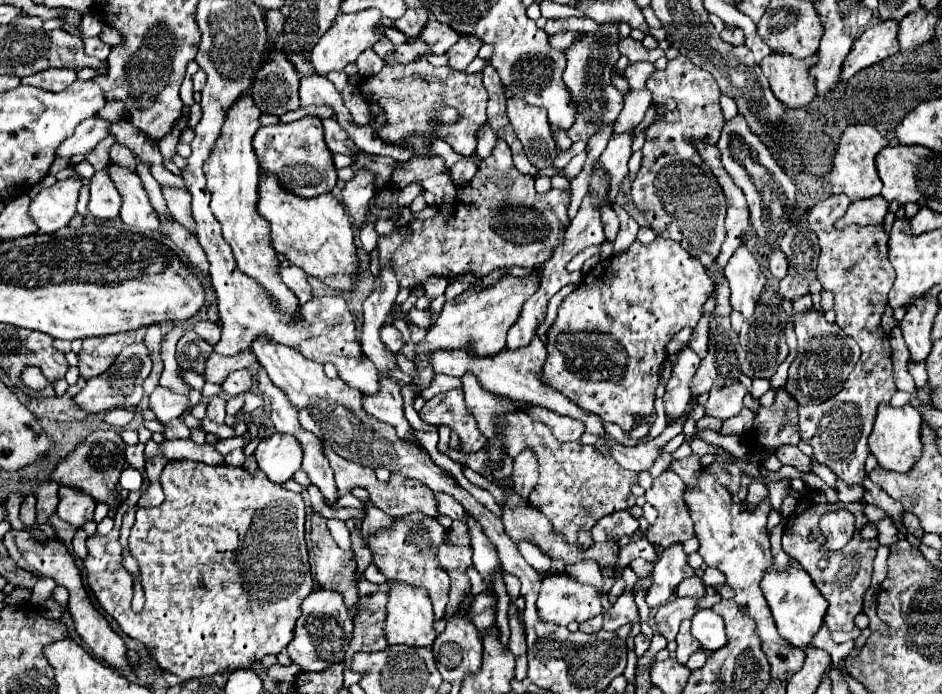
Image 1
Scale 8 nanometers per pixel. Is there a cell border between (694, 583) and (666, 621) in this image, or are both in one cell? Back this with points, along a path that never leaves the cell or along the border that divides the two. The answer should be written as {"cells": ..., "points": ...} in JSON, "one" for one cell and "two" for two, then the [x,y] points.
{"cells":"two","points":[[676,595],[680,598],[698,598]]}

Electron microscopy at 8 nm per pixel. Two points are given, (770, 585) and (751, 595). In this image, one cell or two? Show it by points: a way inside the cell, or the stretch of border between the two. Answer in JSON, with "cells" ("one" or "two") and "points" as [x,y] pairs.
{"cells":"two","points":[[771,566],[764,570],[763,578],[760,578],[760,588],[763,591],[764,600],[767,600],[768,608],[770,608]]}

